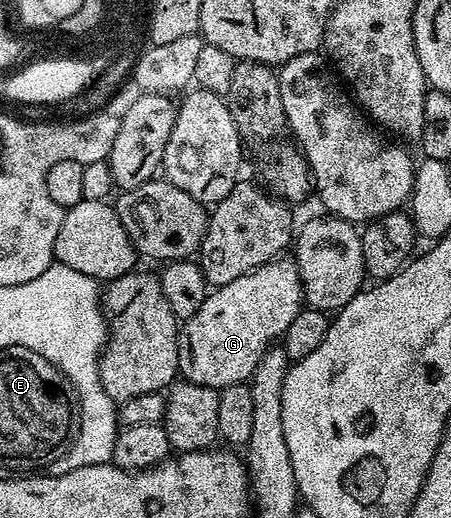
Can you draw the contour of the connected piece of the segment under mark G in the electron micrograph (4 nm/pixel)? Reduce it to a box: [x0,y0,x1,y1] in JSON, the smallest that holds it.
[178,257,303,389]

